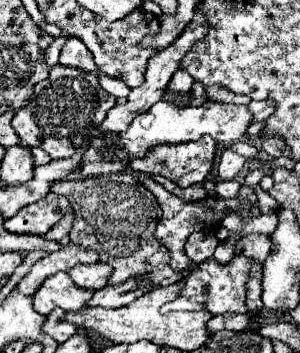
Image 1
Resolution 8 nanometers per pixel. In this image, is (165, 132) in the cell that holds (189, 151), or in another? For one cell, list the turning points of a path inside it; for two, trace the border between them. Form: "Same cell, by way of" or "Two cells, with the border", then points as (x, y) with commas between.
Two cells, with the border (136, 159), (144, 158), (157, 145), (180, 145), (184, 142), (200, 141), (200, 138), (207, 135), (215, 138), (217, 142)

